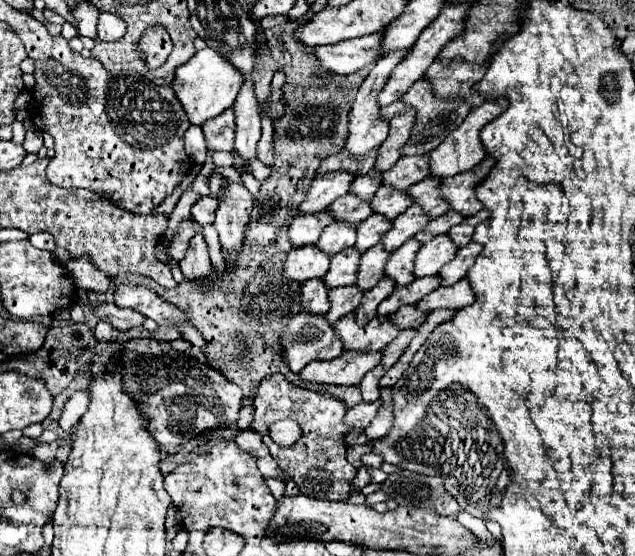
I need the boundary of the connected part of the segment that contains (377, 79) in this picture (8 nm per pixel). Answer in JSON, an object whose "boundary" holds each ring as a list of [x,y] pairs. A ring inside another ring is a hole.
{"boundary":[[[401,49],[401,51],[391,51],[387,55],[383,55],[383,59],[379,59],[371,73],[365,77],[361,89],[357,91],[357,99],[351,107],[351,123],[349,123],[349,137],[347,137],[347,143],[345,143],[345,151],[351,153],[351,155],[365,155],[369,153],[371,149],[377,149],[389,135],[389,121],[387,117],[381,115],[381,105],[379,105],[379,93],[383,91],[387,79],[391,77],[391,71],[395,69],[397,63],[401,63],[401,59],[405,59],[409,53],[409,49]]]}

